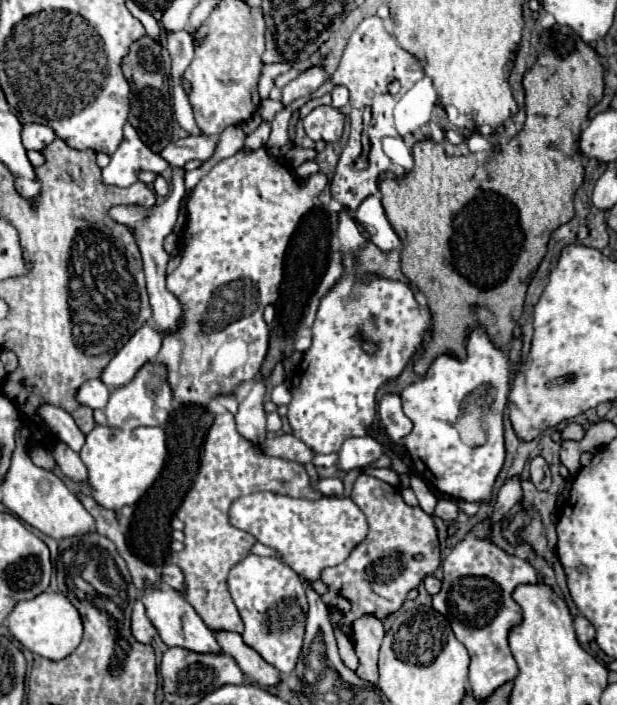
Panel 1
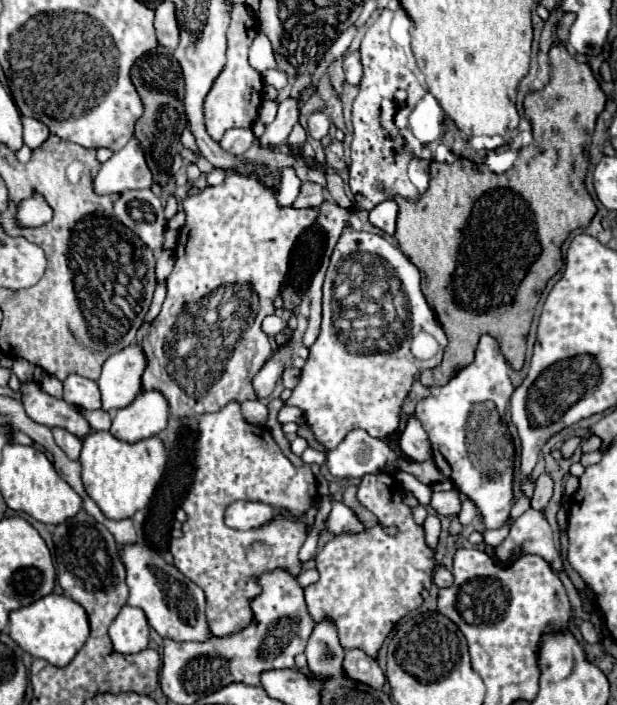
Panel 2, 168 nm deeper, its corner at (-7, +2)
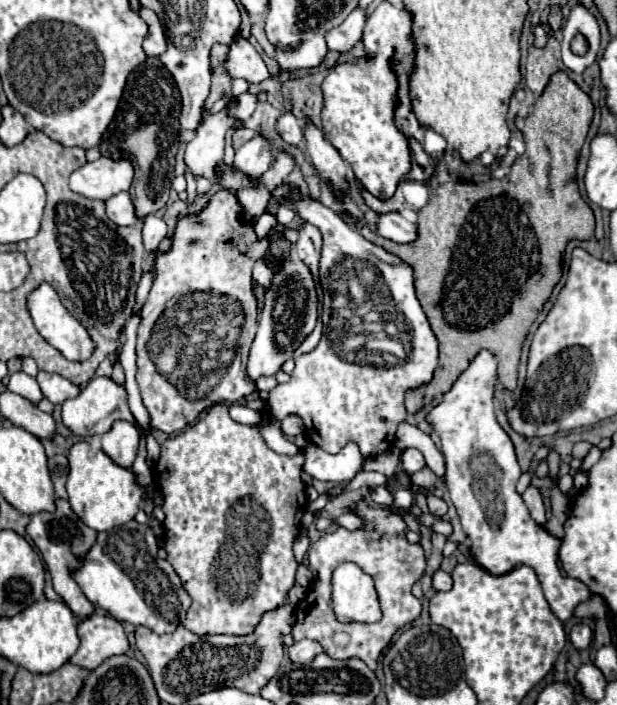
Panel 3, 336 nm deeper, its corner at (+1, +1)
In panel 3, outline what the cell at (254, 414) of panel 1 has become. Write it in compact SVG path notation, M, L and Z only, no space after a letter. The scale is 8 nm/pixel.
M284 261L284 265L274 273L272 287L266 293L264 307L260 313L258 333L250 349L248 377L252 381L268 375L276 375L284 361L292 357L296 345L300 345L308 333L312 333L318 317L318 295L308 267L302 261Z

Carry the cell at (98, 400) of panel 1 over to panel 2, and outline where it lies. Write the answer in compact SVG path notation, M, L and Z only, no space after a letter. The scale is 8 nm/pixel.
M70 374L70 376L66 376L62 386L64 386L64 400L68 404L82 406L86 410L100 408L100 390L94 380L88 380L78 374Z

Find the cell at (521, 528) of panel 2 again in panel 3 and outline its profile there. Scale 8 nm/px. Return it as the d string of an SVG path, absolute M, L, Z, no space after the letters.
M480 351L470 367L460 373L456 383L452 385L450 391L446 391L438 405L432 407L432 411L426 415L426 421L432 425L432 429L438 433L442 441L442 453L446 459L446 487L450 491L452 503L460 515L462 527L470 539L470 553L476 559L476 563L490 571L492 575L504 575L512 571L516 565L528 565L536 571L544 595L556 613L560 621L568 621L574 613L574 607L590 597L590 589L578 581L578 579L566 579L562 577L558 569L558 547L560 539L552 537L542 525L538 525L532 515L528 515L528 507L524 507L522 497L516 493L516 483L522 475L520 465L516 461L516 453L512 447L510 437L506 431L498 425L496 415L494 415L494 385L496 385L496 357L490 351Z

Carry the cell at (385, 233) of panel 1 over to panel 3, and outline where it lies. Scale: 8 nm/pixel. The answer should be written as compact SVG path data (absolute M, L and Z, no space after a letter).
M403 210L378 215L378 235L396 243L410 243L417 238L417 212Z

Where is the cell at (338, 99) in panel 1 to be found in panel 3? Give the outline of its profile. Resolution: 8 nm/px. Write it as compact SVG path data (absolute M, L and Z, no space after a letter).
M356 7L340 27L334 27L326 33L328 49L338 51L338 53L348 53L360 41L364 21L366 21L366 11Z

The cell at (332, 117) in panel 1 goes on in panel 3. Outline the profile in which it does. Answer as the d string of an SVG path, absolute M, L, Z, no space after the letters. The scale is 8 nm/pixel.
M284 113L284 115L278 119L276 131L280 133L280 137L282 137L286 143L304 147L304 129L298 125L298 119L296 119L292 113Z

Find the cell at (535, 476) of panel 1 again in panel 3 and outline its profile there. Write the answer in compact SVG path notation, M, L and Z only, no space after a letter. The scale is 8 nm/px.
M530 485L530 487L524 491L522 499L524 499L526 507L530 509L532 517L534 517L540 525L544 525L544 523L546 523L546 519L544 519L544 503L542 503L542 495L540 495L540 491L538 491L536 487L532 487L532 485Z

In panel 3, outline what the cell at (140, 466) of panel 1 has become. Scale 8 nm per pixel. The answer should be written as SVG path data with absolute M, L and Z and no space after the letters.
M78 441L70 447L68 453L70 471L68 471L68 501L74 513L92 529L108 531L112 527L120 527L134 519L134 515L142 507L144 487L138 483L136 473L126 467L116 467L102 449L94 451L88 441Z

